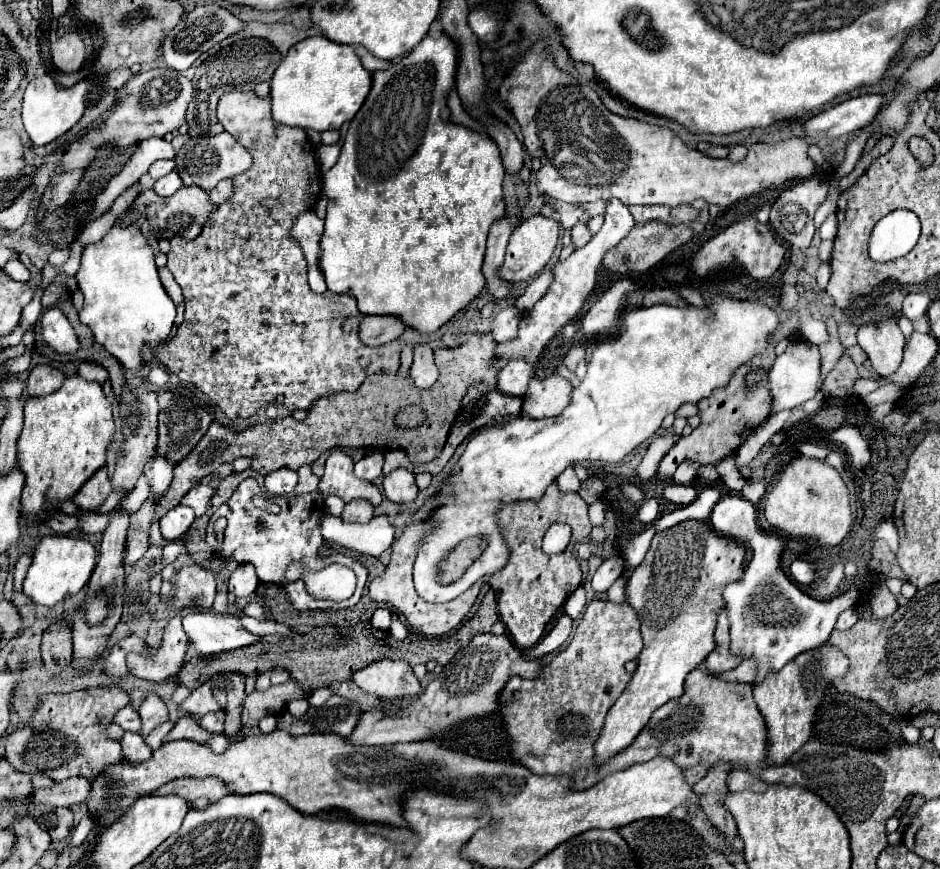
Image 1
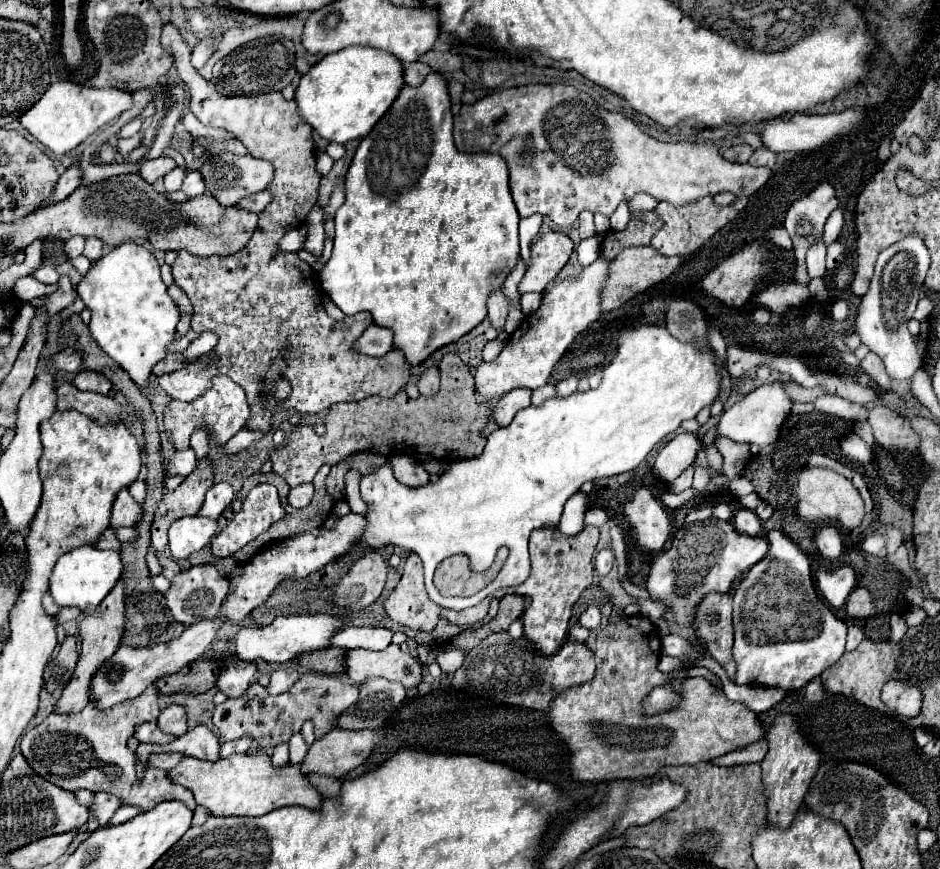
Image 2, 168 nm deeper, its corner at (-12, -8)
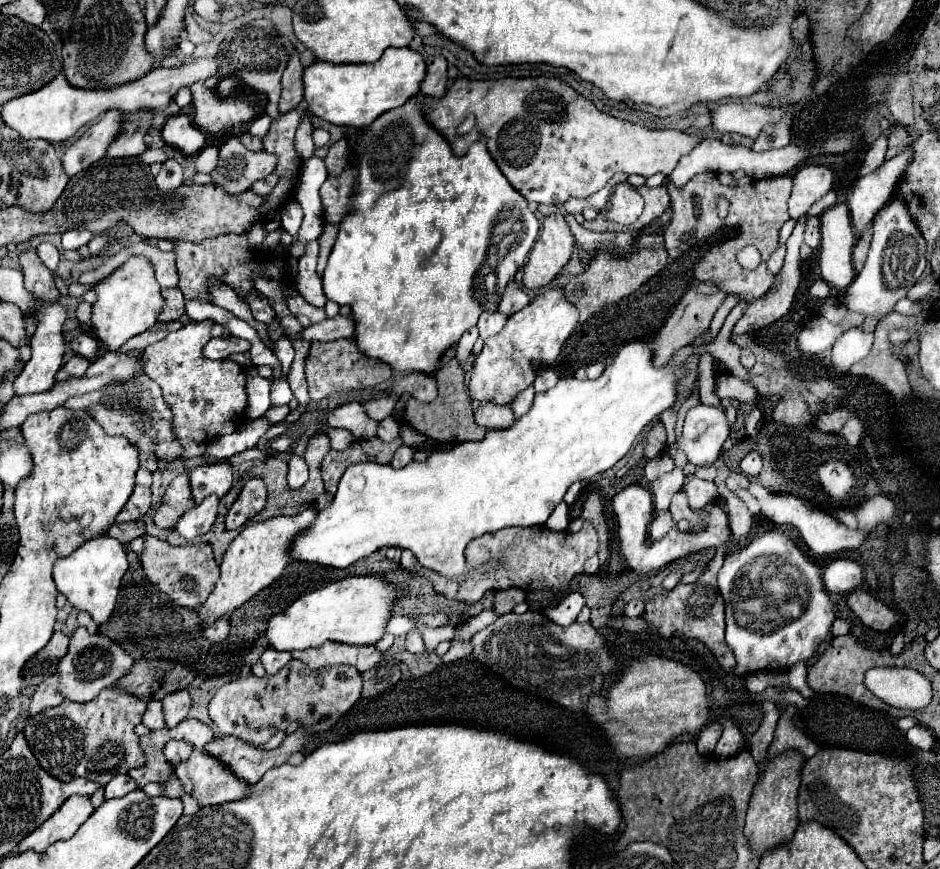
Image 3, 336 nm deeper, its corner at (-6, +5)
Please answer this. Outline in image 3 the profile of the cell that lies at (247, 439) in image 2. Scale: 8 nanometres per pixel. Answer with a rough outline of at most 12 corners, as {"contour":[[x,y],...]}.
{"contour":[[270,407],[264,417],[274,425],[282,423],[290,407]]}

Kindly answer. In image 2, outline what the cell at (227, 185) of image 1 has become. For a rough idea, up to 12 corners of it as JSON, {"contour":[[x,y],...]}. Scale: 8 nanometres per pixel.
{"contour":[[264,192],[250,194],[236,206],[248,212],[262,212],[272,196]]}

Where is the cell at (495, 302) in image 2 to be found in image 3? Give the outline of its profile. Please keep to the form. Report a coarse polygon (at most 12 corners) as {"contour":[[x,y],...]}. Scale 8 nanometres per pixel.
{"contour":[[482,313],[478,319],[480,339],[498,335],[506,315]]}

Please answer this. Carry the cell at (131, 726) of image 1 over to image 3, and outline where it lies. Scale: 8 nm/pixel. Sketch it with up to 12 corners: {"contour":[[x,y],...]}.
{"contour":[[150,701],[142,717],[148,729],[162,729],[162,703]]}

